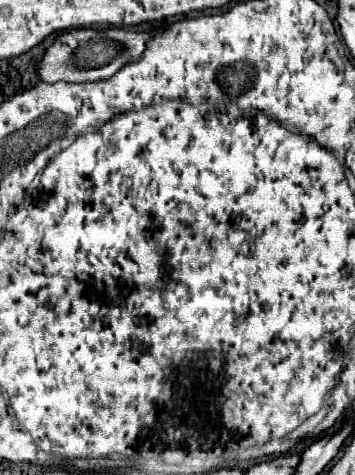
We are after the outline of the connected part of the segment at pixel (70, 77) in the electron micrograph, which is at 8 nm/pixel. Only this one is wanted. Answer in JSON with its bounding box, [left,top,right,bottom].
[35,29,155,83]

